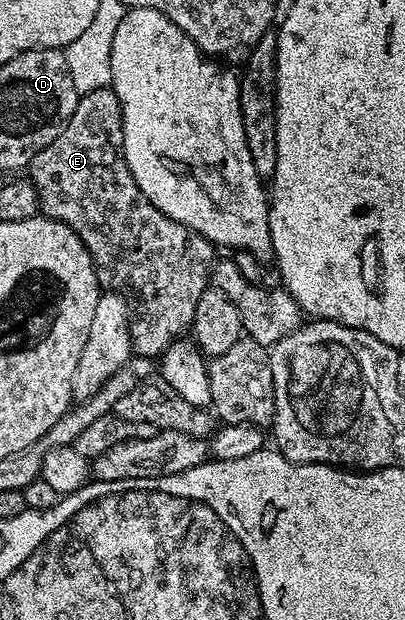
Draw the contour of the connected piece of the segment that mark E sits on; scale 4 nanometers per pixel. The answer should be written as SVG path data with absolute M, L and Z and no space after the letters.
M110 86L93 89L92 92L80 94L77 109L73 109L73 117L69 117L69 121L63 126L63 132L53 141L49 141L49 145L45 145L45 149L41 149L41 153L37 153L37 157L33 157L33 161L29 164L29 178L31 184L37 189L40 212L48 219L56 219L58 223L65 224L69 229L73 229L73 233L77 233L77 237L81 237L85 249L91 254L91 260L95 262L95 272L100 288L119 293L124 290L123 286L127 286L139 291L140 307L139 311L137 307L137 314L131 324L132 348L159 347L158 349L166 349L168 345L176 342L182 336L179 335L182 331L186 332L190 328L193 321L193 309L197 309L197 297L201 297L201 293L205 293L205 289L209 286L211 269L217 262L217 248L208 239L201 237L201 233L165 217L165 213L161 213L161 209L157 209L147 200L145 193L141 193L141 189L133 180L132 173L129 172L128 163L123 157L122 146L123 118L121 117L121 105L117 101L115 92L111 90Z

